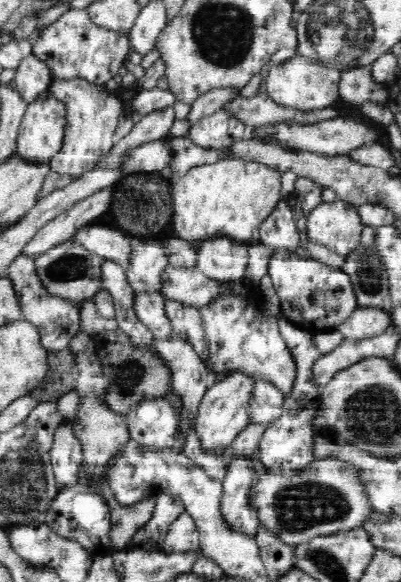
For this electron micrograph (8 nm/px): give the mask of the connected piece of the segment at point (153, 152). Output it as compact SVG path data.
M167 139L152 140L126 152L122 174L160 172L170 162L170 143Z

